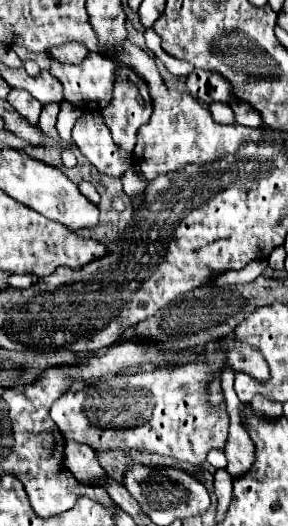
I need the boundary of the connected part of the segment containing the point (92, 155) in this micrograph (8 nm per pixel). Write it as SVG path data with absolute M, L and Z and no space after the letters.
M85 113L73 127L73 143L99 171L121 177L131 167L131 155L115 145L97 113Z

